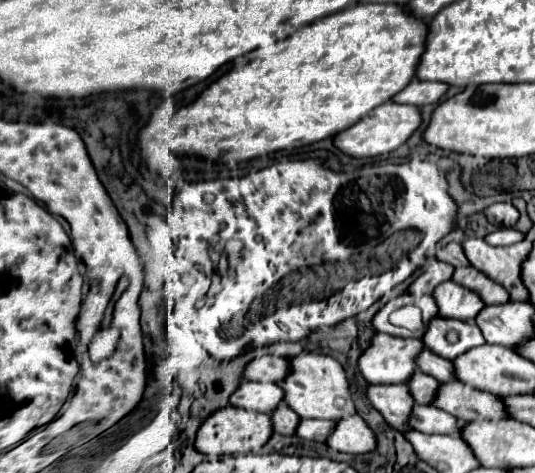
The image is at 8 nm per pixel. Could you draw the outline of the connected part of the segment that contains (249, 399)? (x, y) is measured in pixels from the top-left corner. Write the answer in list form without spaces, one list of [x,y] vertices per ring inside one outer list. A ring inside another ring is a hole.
[[[242,381],[228,401],[232,407],[258,411],[258,413],[270,413],[274,411],[278,403],[282,403],[282,389],[274,383]]]

